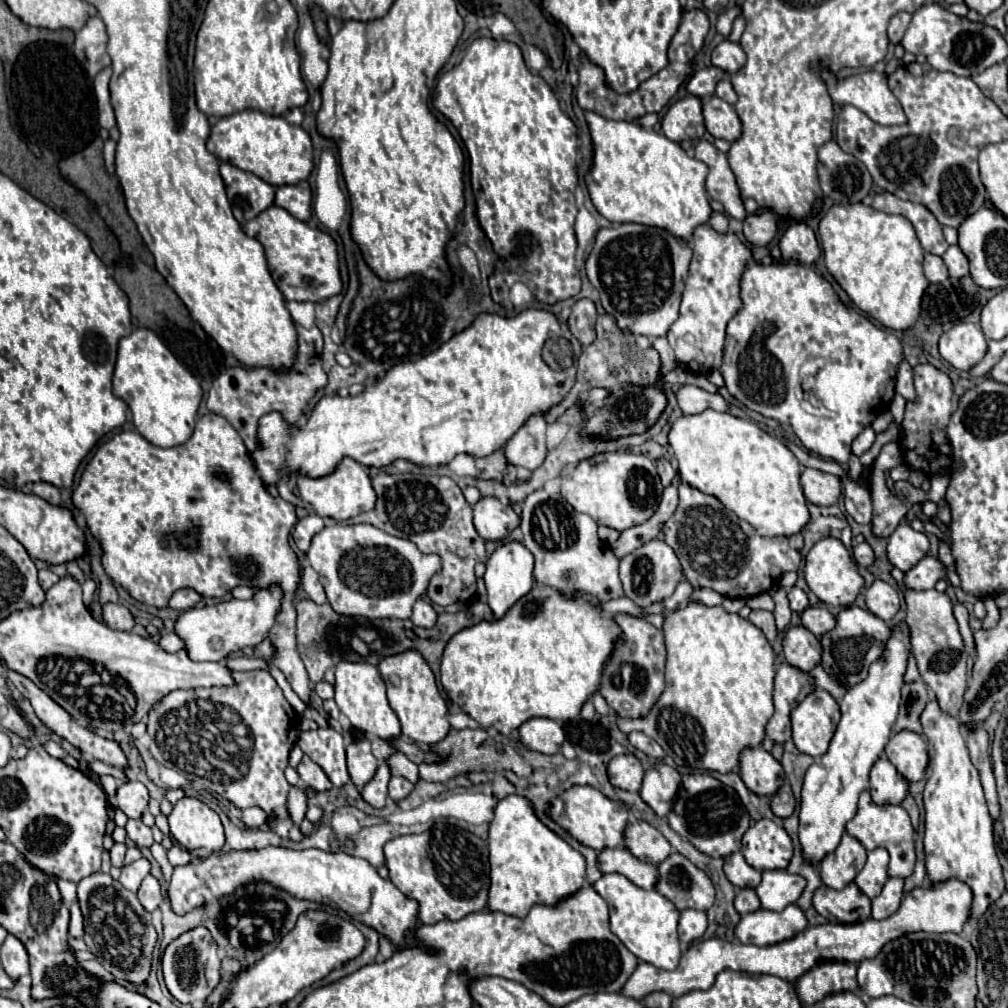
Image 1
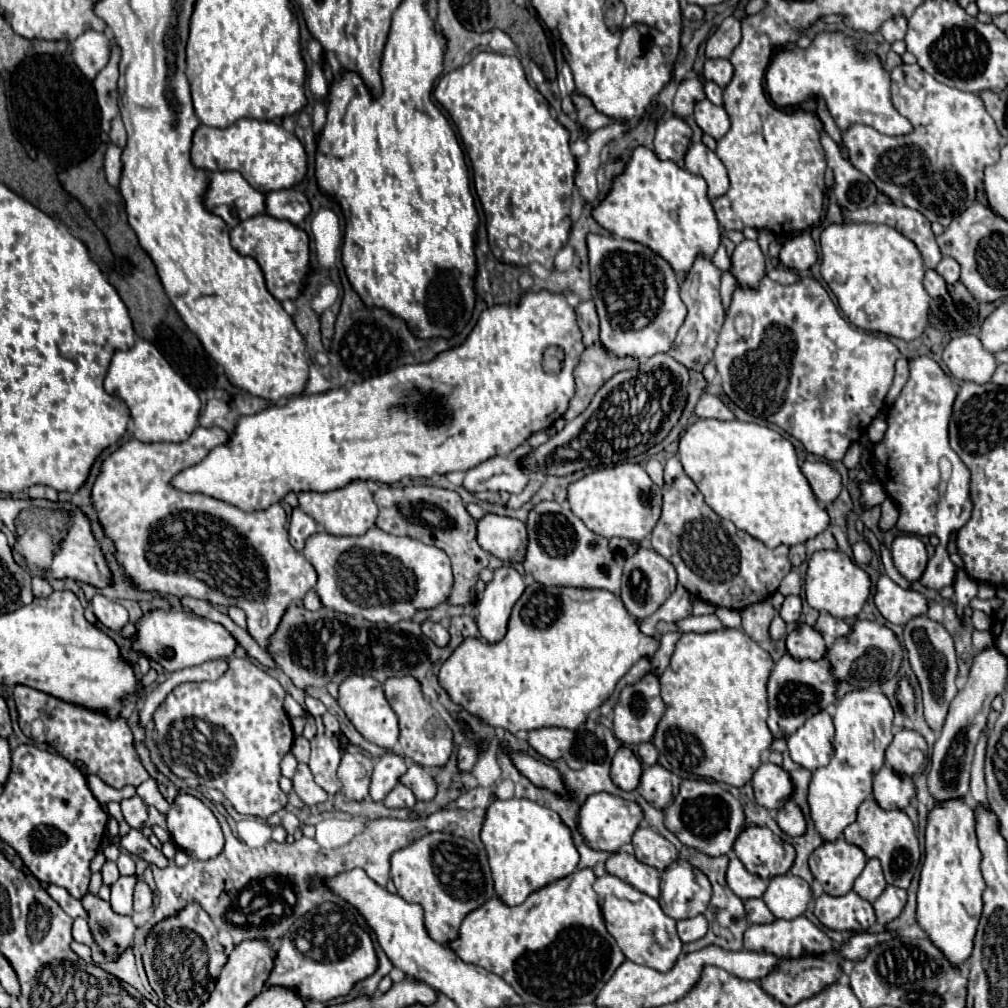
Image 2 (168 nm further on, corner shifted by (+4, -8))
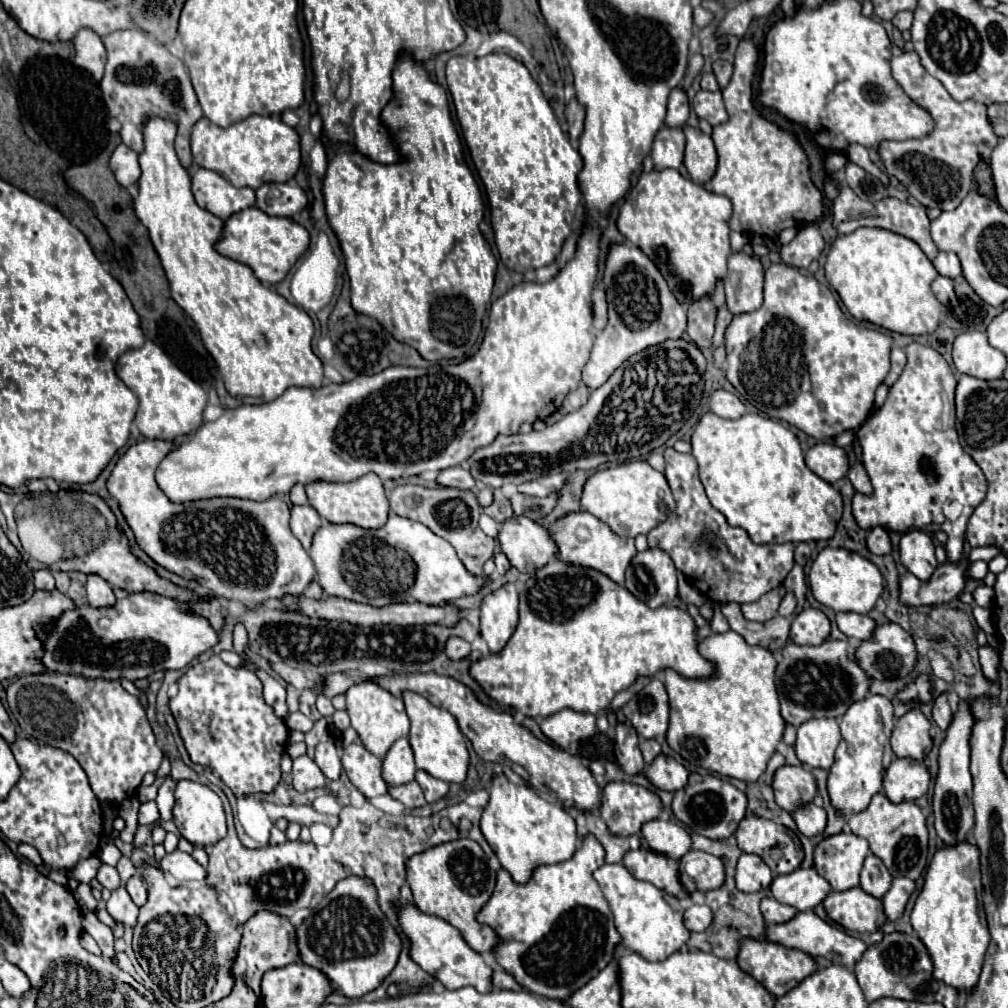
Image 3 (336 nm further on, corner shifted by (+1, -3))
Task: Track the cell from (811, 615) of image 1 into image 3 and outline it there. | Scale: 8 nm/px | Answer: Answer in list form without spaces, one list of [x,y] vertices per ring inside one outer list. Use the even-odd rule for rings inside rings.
[[[836,613],[836,625],[846,637],[856,641],[864,641],[866,637],[870,637],[876,627],[876,623],[868,615],[858,613]]]

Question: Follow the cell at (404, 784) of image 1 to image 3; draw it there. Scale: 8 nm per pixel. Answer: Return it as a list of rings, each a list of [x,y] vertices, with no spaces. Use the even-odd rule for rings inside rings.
[[[416,781],[398,785],[398,787],[390,787],[388,793],[390,793],[390,797],[394,797],[396,801],[400,801],[408,809],[418,809],[418,807],[426,805],[422,789],[420,789],[420,785]]]

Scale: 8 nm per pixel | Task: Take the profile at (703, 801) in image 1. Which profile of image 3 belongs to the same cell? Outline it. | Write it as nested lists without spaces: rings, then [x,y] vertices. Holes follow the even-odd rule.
[[[692,773],[686,787],[682,787],[674,793],[672,811],[674,811],[676,819],[680,819],[694,833],[720,841],[720,839],[728,839],[736,831],[738,823],[746,815],[746,805],[748,805],[746,795],[742,791],[738,791],[734,785],[730,785],[728,781],[724,781],[716,775],[702,777],[698,773]]]

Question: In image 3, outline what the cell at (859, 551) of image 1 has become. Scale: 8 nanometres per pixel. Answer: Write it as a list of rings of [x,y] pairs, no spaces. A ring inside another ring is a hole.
[[[874,527],[866,537],[866,547],[874,555],[888,555],[892,551],[892,547],[890,547],[890,537],[888,537],[886,529]]]

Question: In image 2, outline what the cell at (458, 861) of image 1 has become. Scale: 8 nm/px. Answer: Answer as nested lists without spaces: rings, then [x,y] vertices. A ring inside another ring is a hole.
[[[433,832],[397,850],[391,856],[391,878],[403,900],[423,906],[427,932],[439,944],[457,940],[463,918],[495,896],[487,856],[471,840],[455,834]]]

